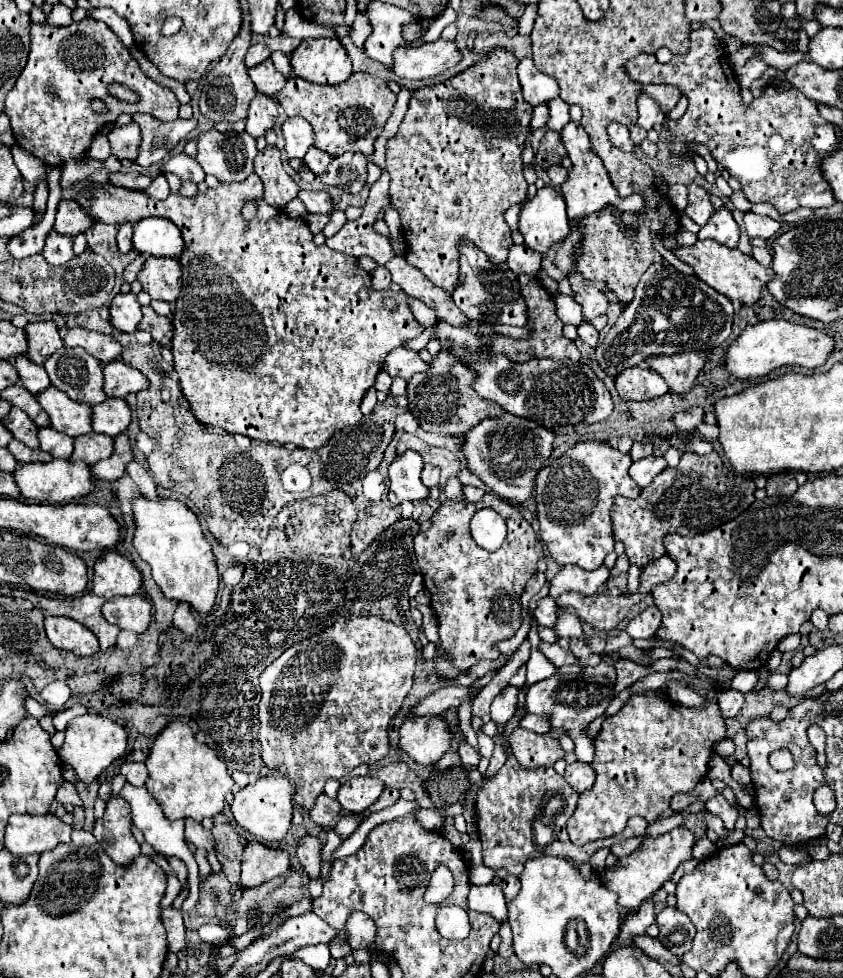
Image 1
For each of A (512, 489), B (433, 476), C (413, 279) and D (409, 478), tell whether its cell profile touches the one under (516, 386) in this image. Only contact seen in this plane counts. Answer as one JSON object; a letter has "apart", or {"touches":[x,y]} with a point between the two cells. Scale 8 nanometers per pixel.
{"A":{"touches":[529,419]},"B":"apart","C":{"touches":[450,323]},"D":"apart"}

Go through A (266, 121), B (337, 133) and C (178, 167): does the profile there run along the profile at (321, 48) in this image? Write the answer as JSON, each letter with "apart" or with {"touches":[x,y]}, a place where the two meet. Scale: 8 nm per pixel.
{"A":"apart","B":{"touches":[321,84]},"C":"apart"}

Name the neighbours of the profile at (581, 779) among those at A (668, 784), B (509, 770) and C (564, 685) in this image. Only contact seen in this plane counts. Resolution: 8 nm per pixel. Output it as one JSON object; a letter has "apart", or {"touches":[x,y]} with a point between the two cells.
{"A":{"touches":[594,779]},"B":{"touches":[570,786]},"C":{"touches":[583,762]}}

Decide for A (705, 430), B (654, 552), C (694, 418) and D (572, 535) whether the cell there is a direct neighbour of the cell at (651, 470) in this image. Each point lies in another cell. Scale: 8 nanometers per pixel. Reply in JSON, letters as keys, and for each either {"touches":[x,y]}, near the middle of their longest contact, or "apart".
{"A":"apart","B":{"touches":[655,477]},"C":"apart","D":{"touches":[631,477]}}

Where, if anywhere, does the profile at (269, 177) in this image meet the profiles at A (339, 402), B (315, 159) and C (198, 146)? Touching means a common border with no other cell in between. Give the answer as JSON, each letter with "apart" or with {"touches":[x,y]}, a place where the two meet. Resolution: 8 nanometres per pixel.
{"A":{"touches":[263,193]},"B":"apart","C":{"touches":[253,162]}}

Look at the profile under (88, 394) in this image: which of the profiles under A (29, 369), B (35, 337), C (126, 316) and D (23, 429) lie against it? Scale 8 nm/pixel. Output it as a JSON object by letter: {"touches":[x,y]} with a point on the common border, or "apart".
{"A":{"touches":[47,374]},"B":{"touches":[53,353]},"C":"apart","D":"apart"}

